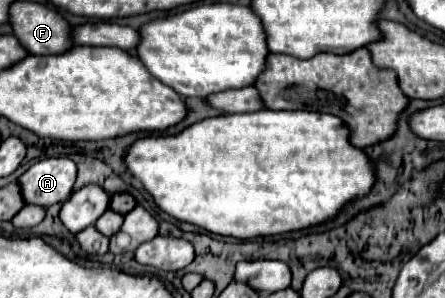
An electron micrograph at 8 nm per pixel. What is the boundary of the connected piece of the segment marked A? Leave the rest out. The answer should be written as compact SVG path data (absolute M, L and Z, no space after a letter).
M65 156L35 162L17 180L23 194L23 202L43 208L65 202L71 196L75 174L75 162Z

